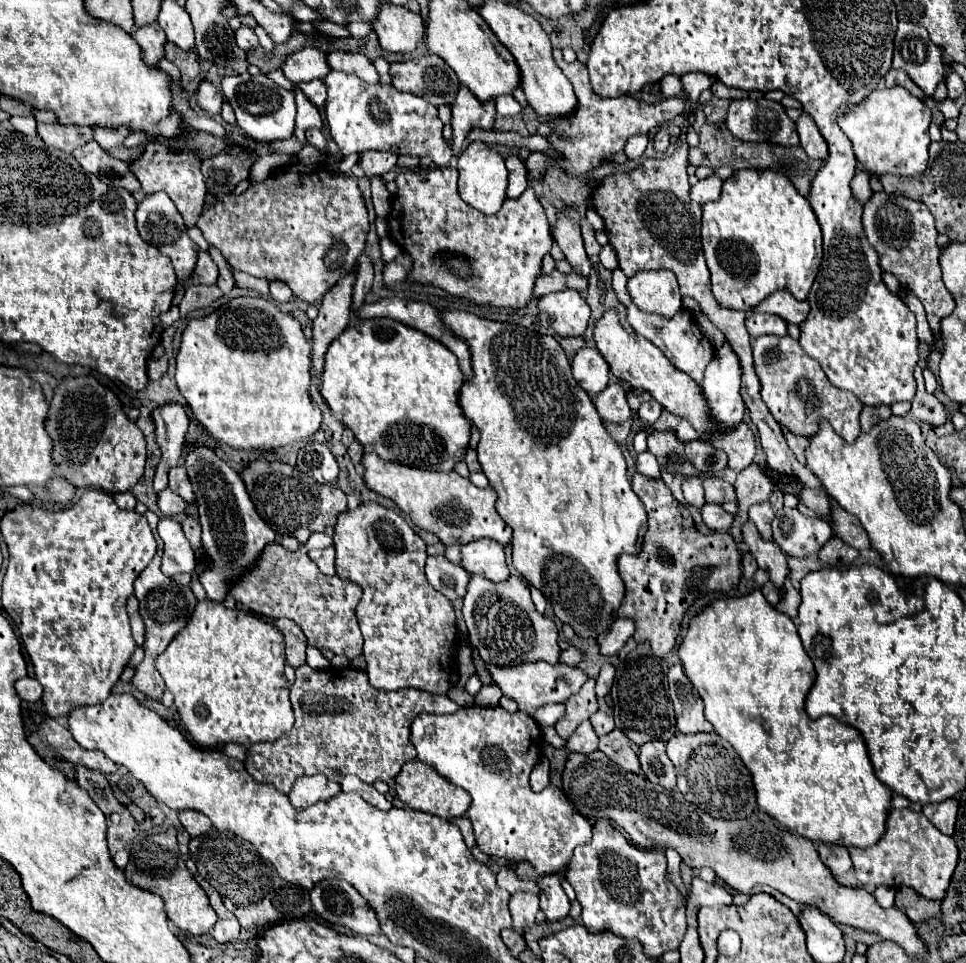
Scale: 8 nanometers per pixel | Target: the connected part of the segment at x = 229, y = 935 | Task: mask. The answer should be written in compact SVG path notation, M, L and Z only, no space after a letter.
M236 919L216 921L214 939L218 943L236 943L236 941L240 941L240 925L238 925L238 921Z

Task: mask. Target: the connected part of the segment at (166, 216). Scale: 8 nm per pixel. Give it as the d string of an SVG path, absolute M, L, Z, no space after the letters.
M166 193L148 195L136 209L136 221L138 221L140 237L148 245L154 245L160 253L164 253L172 259L172 265L174 265L176 277L178 277L178 287L182 289L188 283L190 273L194 273L194 265L198 261L198 245L186 235L186 225L182 221L176 205L170 201L170 197L166 197Z

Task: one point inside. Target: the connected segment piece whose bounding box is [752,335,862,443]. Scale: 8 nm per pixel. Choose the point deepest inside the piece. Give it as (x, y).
(797, 392)

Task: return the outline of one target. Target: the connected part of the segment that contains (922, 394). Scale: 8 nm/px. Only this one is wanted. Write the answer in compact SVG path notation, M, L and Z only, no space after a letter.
M916 369L916 383L918 383L918 391L912 399L912 409L910 415L916 421L928 423L930 427L940 427L946 423L948 413L946 413L946 405L932 393L928 393L924 389L924 377L922 377L922 369Z

